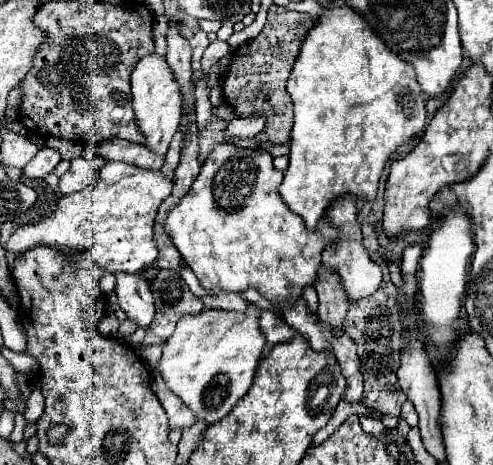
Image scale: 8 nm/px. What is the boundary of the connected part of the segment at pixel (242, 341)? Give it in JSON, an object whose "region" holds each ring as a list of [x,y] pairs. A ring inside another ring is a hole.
{"region":[[[203,310],[199,316],[183,316],[177,322],[173,336],[163,344],[163,356],[157,370],[167,388],[195,412],[197,420],[213,424],[229,414],[247,394],[265,342],[255,310],[247,310],[245,314]]]}

